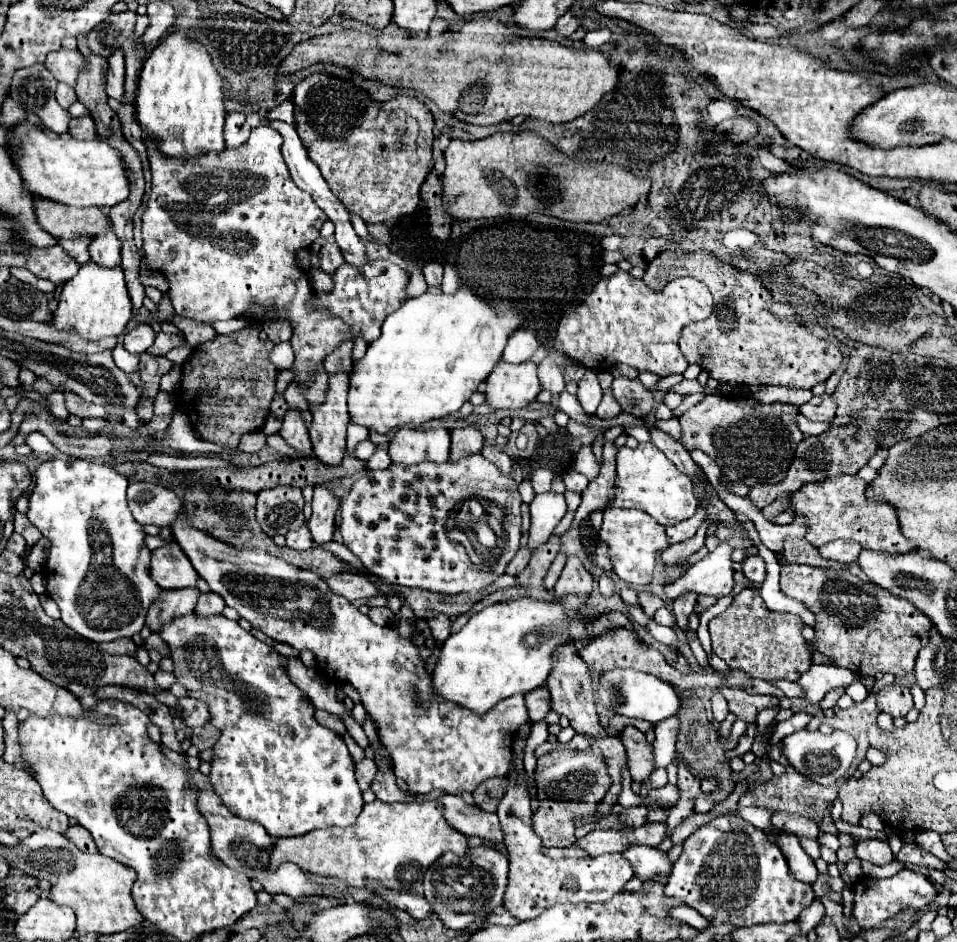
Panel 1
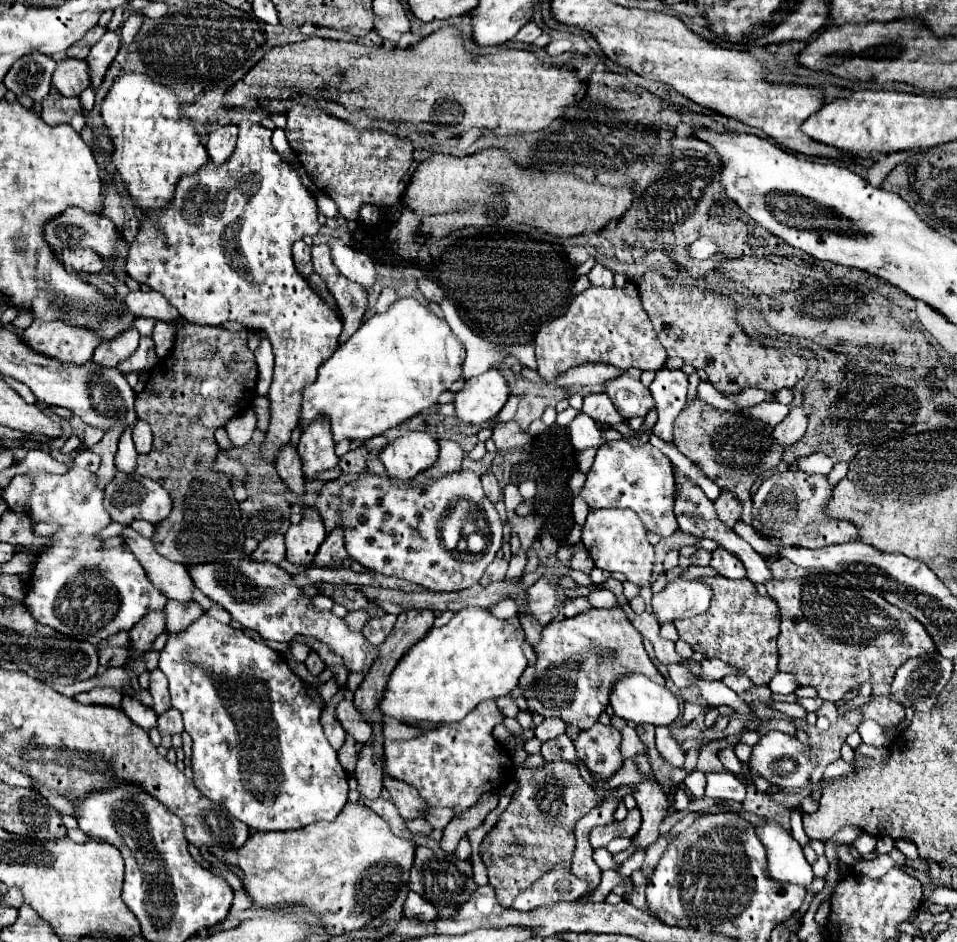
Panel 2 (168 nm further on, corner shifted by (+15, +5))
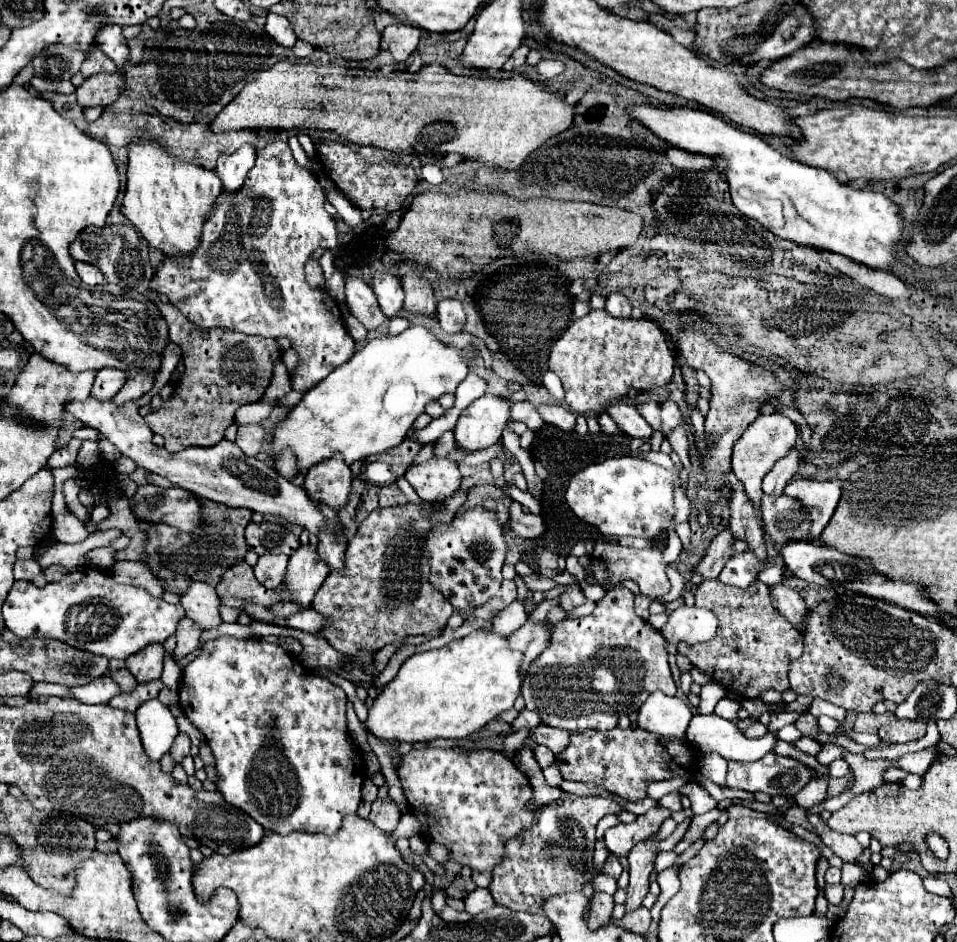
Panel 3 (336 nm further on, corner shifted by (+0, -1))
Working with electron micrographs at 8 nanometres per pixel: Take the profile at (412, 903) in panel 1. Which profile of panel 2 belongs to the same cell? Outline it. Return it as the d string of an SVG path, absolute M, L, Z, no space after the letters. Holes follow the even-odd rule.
M410 891L404 905L404 915L416 917L420 921L434 921L438 917L438 909L432 907L432 903L428 903L422 895L416 895L414 891Z

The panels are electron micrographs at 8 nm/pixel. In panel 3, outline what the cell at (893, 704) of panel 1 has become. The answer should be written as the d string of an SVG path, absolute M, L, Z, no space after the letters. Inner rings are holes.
M891 719L889 723L885 723L877 733L881 739L885 741L893 741L893 743L907 743L907 741L915 741L919 737L925 735L927 723L925 721L907 721L907 719Z

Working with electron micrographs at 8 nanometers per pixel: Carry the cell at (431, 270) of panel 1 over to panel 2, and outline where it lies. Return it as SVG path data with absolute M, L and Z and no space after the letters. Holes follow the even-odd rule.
M420 279L418 281L418 289L422 291L422 295L428 299L428 301L434 301L434 303L442 303L444 299L444 291L430 279Z

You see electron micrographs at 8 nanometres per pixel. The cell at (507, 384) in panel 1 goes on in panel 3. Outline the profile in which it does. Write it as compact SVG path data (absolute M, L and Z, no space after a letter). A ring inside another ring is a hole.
M485 393L475 399L455 425L455 441L465 451L473 453L487 449L501 439L501 433L511 417L511 403L495 393Z

